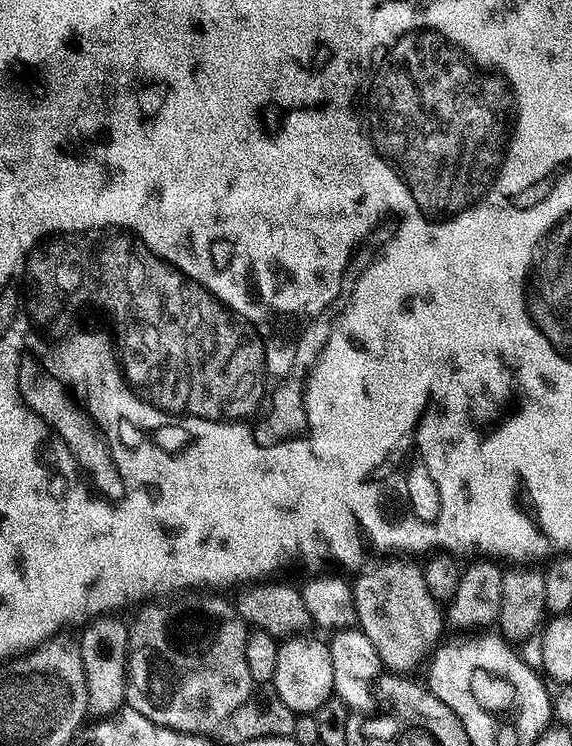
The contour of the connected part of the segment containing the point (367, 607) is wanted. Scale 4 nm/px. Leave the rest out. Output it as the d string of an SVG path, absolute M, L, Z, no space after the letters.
M388 559L392 560L384 560L373 568L365 567L352 584L356 624L370 638L374 650L378 650L381 665L389 673L408 674L441 643L446 616L430 590L426 590L423 567L412 561L415 559Z

